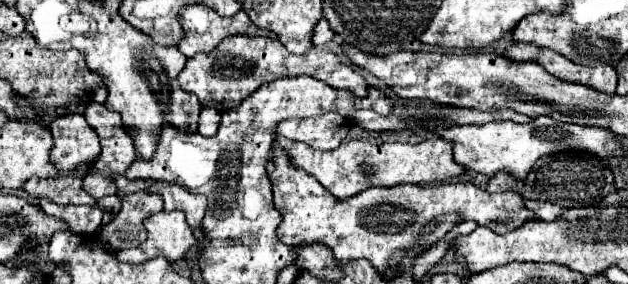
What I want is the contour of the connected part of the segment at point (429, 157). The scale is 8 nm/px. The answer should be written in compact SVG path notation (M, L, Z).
M432 136L422 144L396 144L396 142L368 142L344 140L336 150L314 150L302 142L282 140L280 146L288 150L292 164L312 174L334 198L344 200L356 196L370 186L396 186L450 180L462 176L466 170L454 162L452 144L440 136Z

